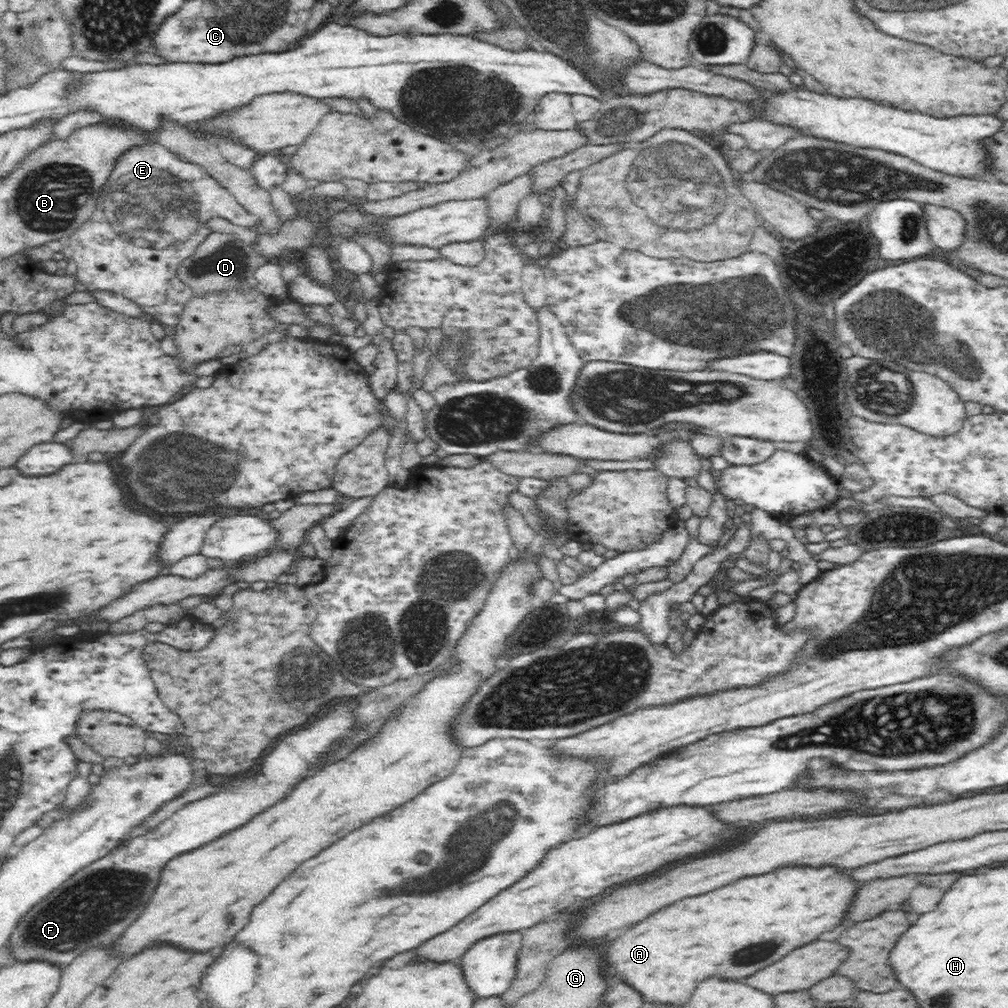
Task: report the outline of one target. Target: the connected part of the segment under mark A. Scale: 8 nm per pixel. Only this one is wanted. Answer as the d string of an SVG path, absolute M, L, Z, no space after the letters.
M834 867L778 868L778 872L770 872L770 874L764 874L764 876L748 876L748 878L744 878L744 880L738 880L736 884L728 884L728 886L724 886L724 888L720 888L720 890L714 890L714 892L708 892L708 894L704 894L704 896L680 900L680 902L676 902L676 904L672 904L672 906L668 906L668 908L658 910L656 914L648 916L648 920L636 924L636 926L630 928L626 934L622 934L622 936L618 936L616 940L612 940L612 944L606 948L606 964L608 964L610 970L614 970L612 976L616 974L616 976L620 976L622 982L632 984L632 988L634 988L636 992L640 992L646 1002L682 1006L682 1004L690 998L690 994L694 992L694 988L696 988L702 980L712 978L712 976L714 976L714 978L722 978L722 980L738 980L738 978L752 976L754 972L758 972L758 970L762 970L762 968L774 964L774 962L780 960L780 958L784 958L788 952L796 950L798 946L804 946L804 944L816 940L822 932L836 928L836 926L842 922L844 912L846 912L846 908L848 908L848 904L850 904L850 900L852 900L852 896L854 896L854 892L856 892L858 887L854 885L854 881L852 881L848 875L844 875L842 871L843 870Z

